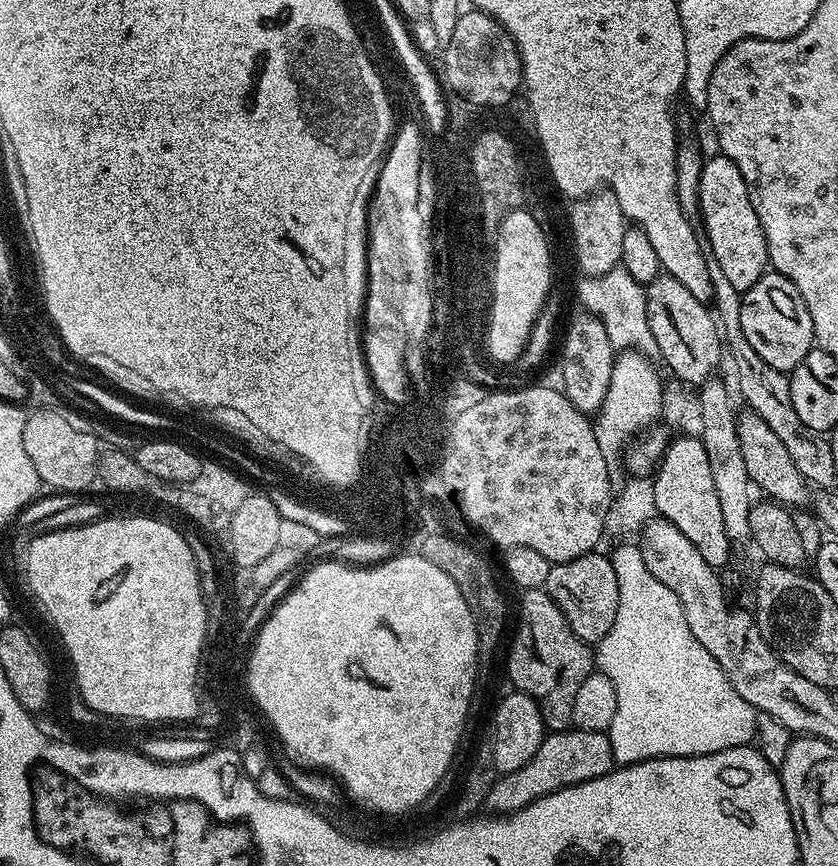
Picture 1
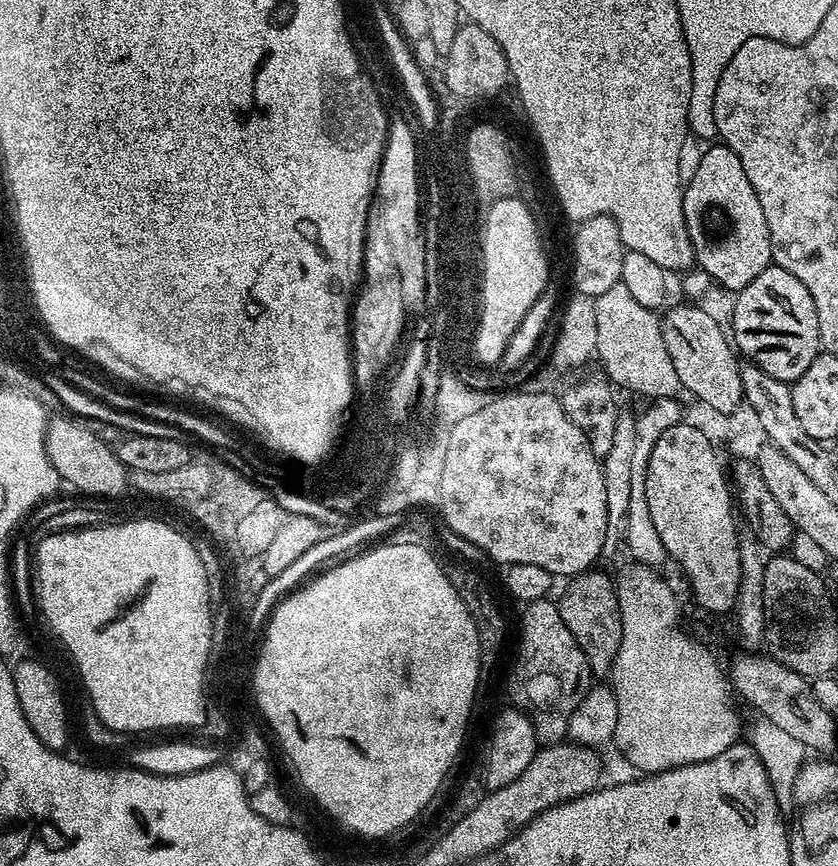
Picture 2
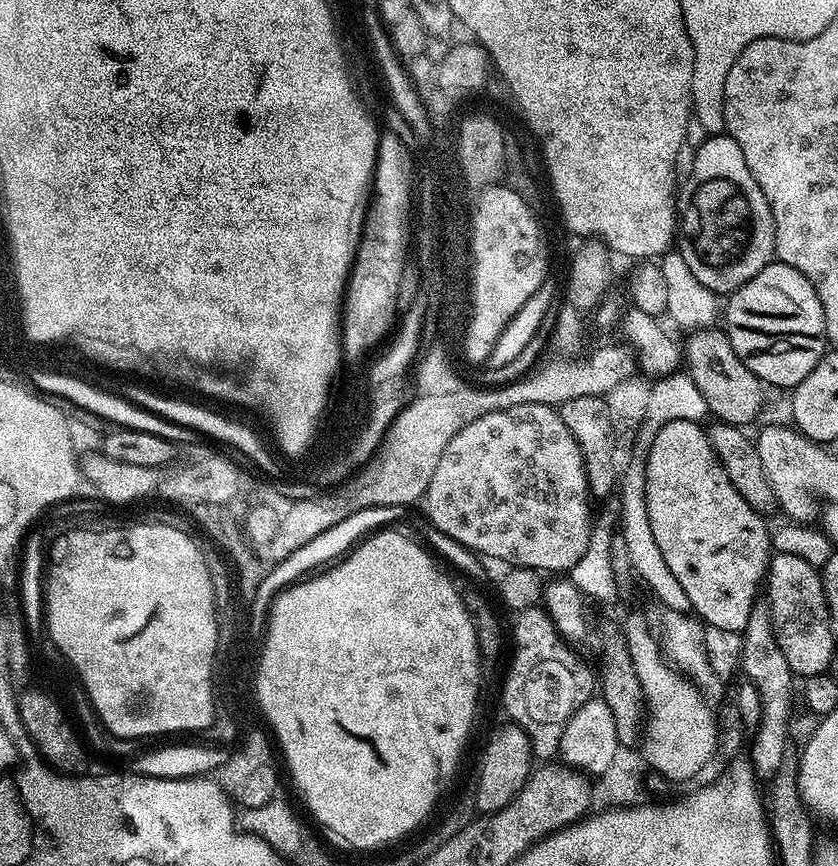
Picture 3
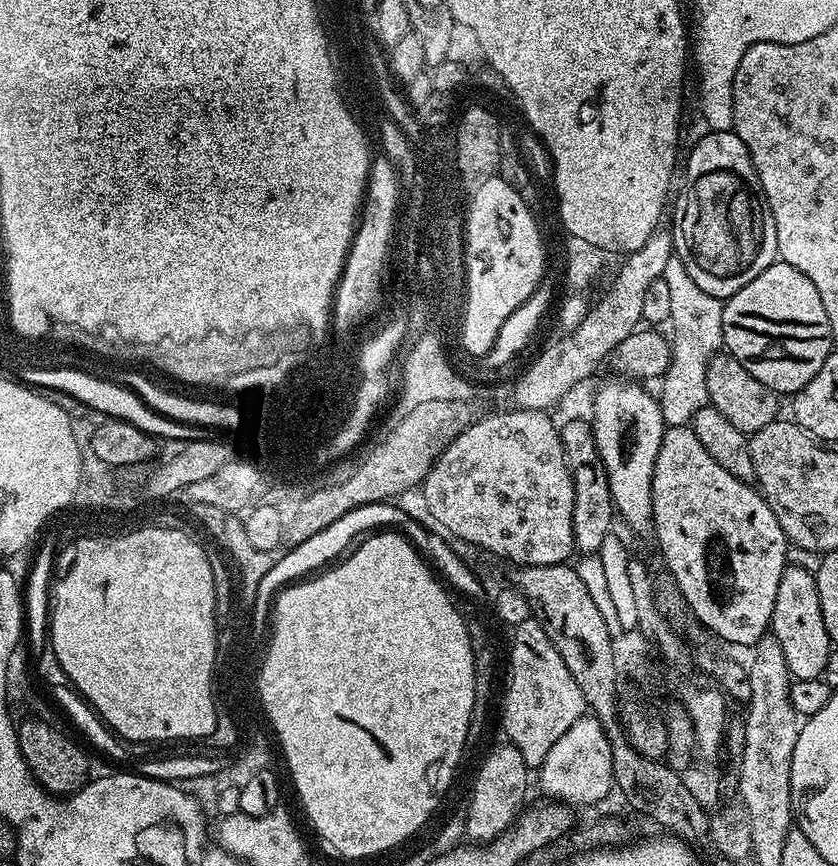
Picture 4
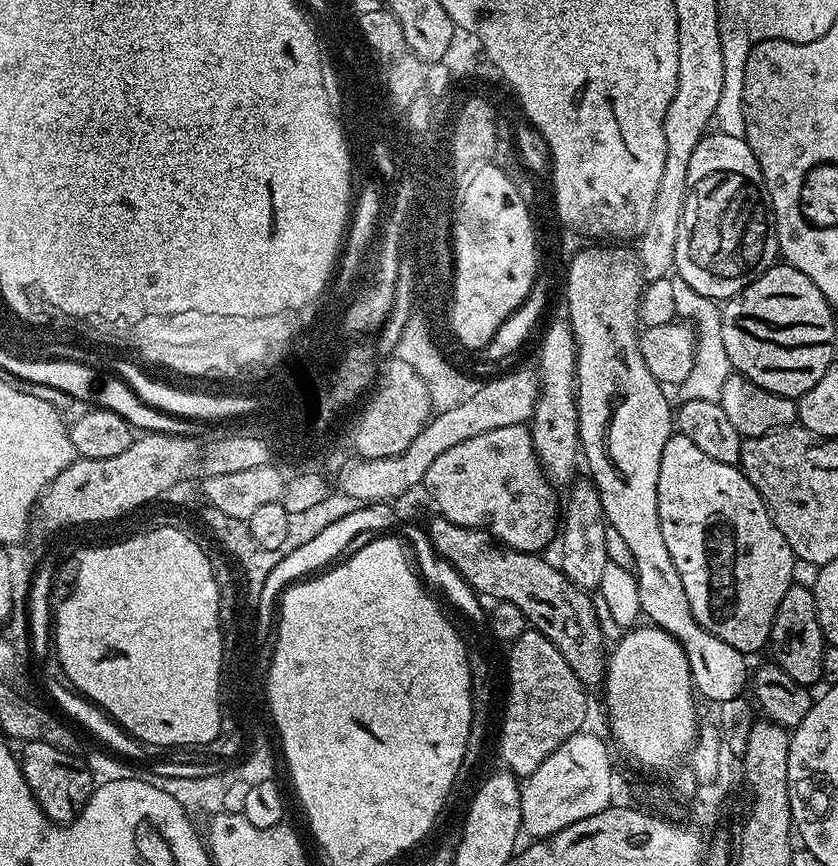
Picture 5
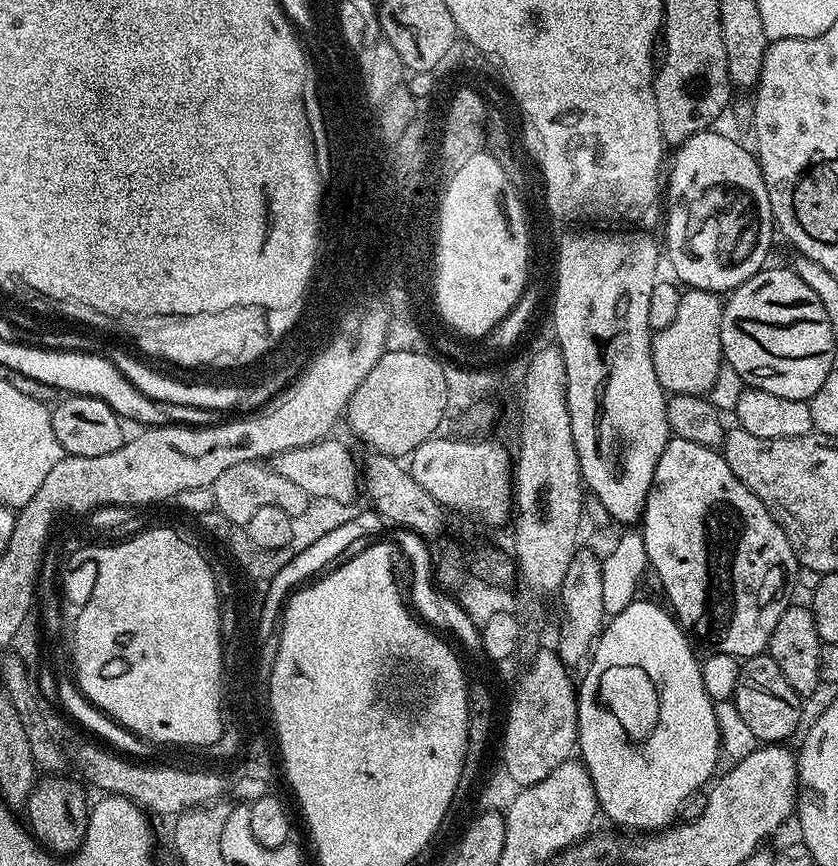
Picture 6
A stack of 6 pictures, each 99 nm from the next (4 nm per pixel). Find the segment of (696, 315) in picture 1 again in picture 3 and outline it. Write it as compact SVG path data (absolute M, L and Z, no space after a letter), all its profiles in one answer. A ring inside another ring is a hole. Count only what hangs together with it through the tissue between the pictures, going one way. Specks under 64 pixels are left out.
M709 326L695 329L689 335L692 337L682 344L682 360L685 365L688 363L686 373L705 399L708 412L716 415L717 421L746 426L755 416L761 415L764 403L762 381L744 365L738 354L734 354L727 331L717 328Z

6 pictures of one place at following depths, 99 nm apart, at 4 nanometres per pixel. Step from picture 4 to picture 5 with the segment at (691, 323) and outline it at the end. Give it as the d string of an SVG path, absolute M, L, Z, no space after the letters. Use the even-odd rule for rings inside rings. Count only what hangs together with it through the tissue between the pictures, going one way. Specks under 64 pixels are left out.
M678 275L669 277L670 286L673 289L674 306L677 317L683 321L691 322L693 331L696 333L696 348L694 366L686 378L676 386L679 403L705 399L707 401L720 401L722 383L726 382L733 373L733 366L729 360L729 354L723 345L721 332L721 307L717 301L698 294L696 290L687 285L686 280Z

